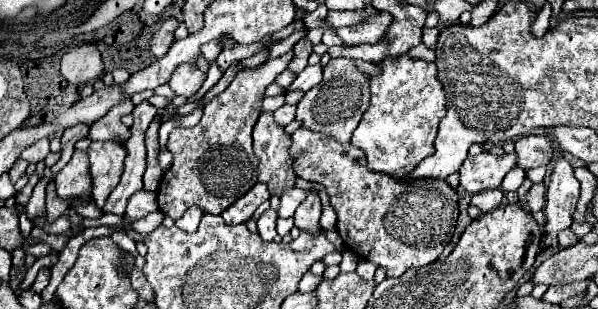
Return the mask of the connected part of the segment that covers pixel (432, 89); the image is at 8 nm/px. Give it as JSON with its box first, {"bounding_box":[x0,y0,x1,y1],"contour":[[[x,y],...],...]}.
{"bounding_box":[351,55,445,177],"contour":[[[401,55],[397,59],[383,59],[381,63],[375,63],[379,67],[379,75],[367,75],[369,89],[371,89],[371,101],[361,117],[351,145],[359,147],[367,155],[367,167],[369,171],[379,171],[395,177],[403,177],[411,173],[421,159],[433,153],[433,139],[437,135],[437,125],[445,117],[445,91],[441,87],[441,81],[437,79],[437,65],[431,61],[415,61],[409,55]]]}

